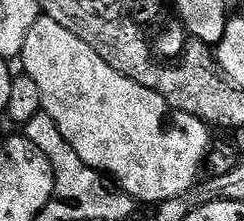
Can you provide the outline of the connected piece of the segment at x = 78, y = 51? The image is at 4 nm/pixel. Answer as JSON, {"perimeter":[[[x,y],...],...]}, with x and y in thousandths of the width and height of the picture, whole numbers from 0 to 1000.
{"perimeter":[[[156,77],[143,113],[127,113],[82,253],[102,330],[168,407],[172,507],[201,520],[209,548],[225,548],[275,656],[324,692],[357,751],[410,774],[541,900],[582,923],[639,928],[701,891],[762,882],[807,842],[865,679],[865,593],[844,557],[783,529],[783,511],[717,498],[684,475],[684,457],[668,457],[668,439],[652,439],[652,421],[586,403],[586,385],[537,367],[537,348],[471,330],[471,312],[455,312],[455,294],[439,294],[439,276],[422,276],[389,222],[369,222],[344,186],[307,167],[307,149],[275,149],[258,113],[225,113],[225,95],[205,86]]]}

